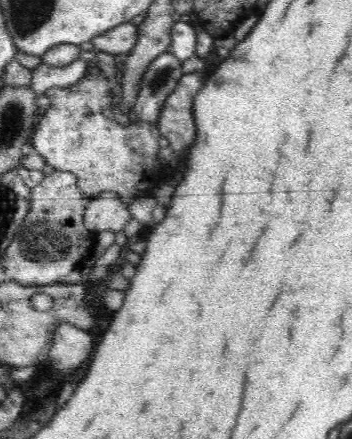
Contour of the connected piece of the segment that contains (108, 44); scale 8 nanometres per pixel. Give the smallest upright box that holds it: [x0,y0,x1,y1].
[91,22,138,57]

